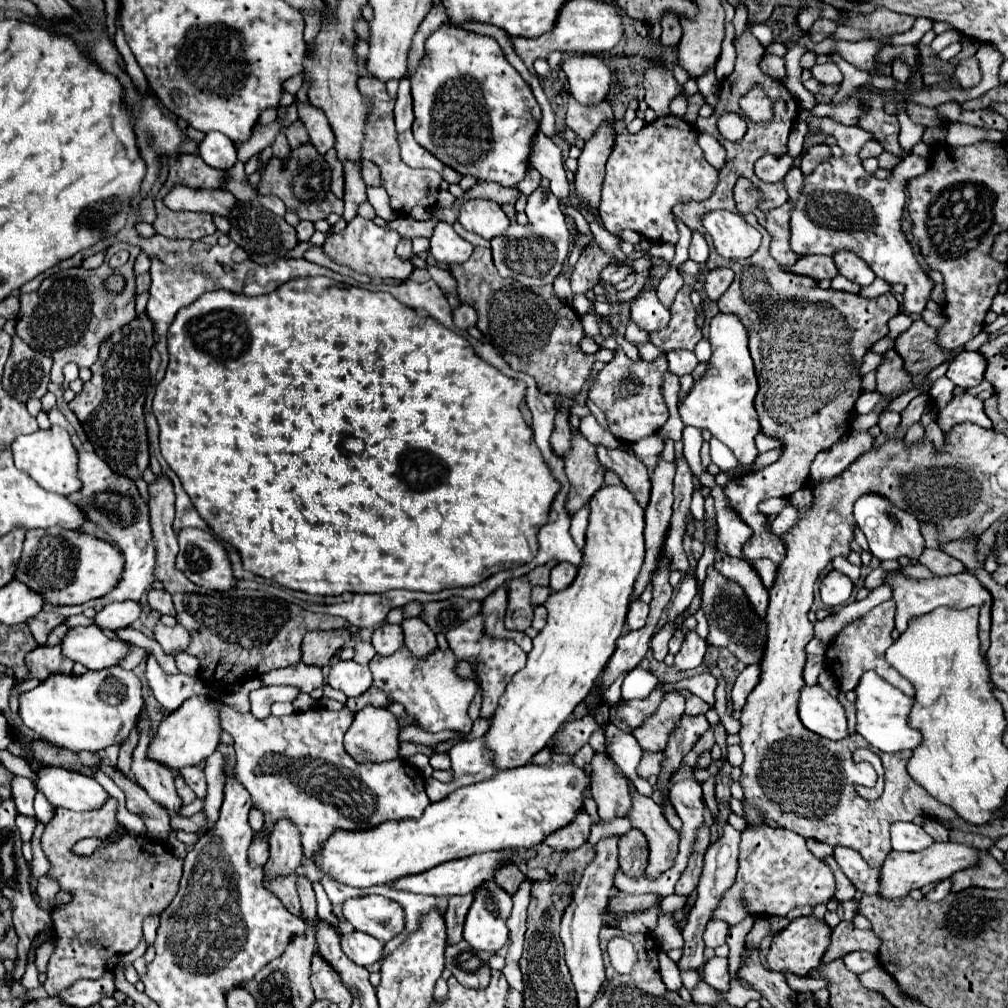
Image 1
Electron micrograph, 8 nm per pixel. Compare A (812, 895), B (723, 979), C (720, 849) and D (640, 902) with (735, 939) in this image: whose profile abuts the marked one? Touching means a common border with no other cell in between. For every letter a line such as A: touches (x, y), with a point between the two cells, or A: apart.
A: touches (745, 917)
B: touches (728, 968)
C: apart
D: apart

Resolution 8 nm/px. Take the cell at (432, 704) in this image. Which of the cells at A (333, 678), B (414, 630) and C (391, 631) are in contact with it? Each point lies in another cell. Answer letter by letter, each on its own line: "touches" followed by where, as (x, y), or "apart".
A: touches (371, 673)
B: touches (418, 657)
C: touches (389, 654)

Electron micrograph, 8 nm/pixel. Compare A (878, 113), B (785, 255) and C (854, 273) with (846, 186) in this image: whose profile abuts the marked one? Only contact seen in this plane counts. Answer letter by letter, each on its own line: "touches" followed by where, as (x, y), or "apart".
A: touches (865, 130)
B: touches (790, 232)
C: touches (859, 258)

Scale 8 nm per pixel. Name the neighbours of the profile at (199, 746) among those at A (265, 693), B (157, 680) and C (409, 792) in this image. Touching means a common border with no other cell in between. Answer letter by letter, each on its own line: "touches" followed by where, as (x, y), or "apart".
A: apart
B: touches (186, 700)
C: touches (218, 713)

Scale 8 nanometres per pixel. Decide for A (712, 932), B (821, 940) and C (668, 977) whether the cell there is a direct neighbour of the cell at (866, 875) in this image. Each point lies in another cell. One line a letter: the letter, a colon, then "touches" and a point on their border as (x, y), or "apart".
A: apart
B: apart
C: apart

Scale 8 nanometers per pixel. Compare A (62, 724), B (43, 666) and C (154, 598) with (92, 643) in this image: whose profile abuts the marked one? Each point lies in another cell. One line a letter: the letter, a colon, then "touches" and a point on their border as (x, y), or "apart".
A: touches (103, 668)
B: touches (65, 655)
C: apart

